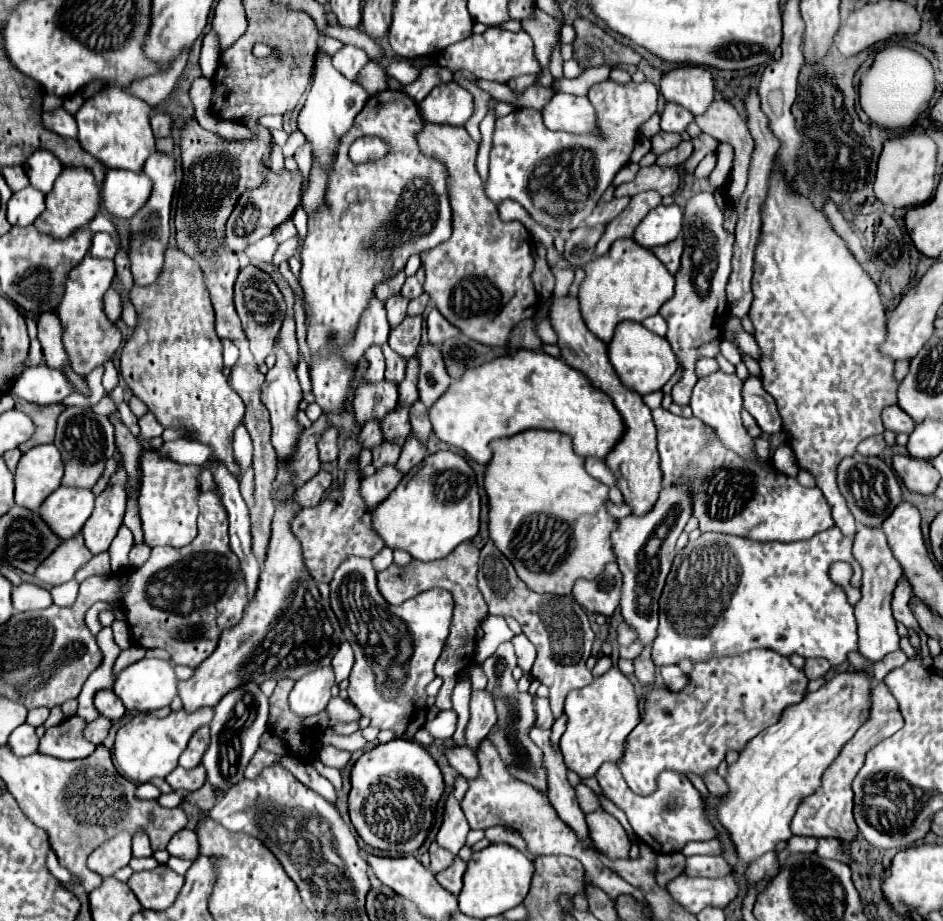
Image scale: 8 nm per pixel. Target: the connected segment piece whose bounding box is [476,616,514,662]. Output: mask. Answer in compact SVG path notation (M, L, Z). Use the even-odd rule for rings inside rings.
M488 616L482 622L482 630L484 630L484 638L478 640L478 648L476 648L476 662L484 662L488 656L494 654L494 650L502 644L512 640L514 632L508 628L506 620L500 616Z

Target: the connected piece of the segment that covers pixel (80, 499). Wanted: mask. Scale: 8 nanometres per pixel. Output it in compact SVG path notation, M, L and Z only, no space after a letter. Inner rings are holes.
M60 486L44 500L40 514L44 520L48 520L48 524L52 524L52 530L62 540L68 540L76 536L90 518L94 510L94 498L94 492L88 488Z

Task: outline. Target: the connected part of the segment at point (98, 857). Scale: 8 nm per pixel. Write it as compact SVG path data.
M122 830L112 840L106 840L90 854L88 868L106 878L112 876L116 870L124 868L130 862L130 858L132 858L132 834Z

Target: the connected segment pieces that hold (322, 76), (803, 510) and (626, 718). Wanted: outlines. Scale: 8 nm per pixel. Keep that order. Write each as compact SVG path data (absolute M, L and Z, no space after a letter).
M320 54L316 58L314 70L316 70L314 84L306 96L304 108L300 110L296 118L296 124L298 124L298 130L306 136L306 140L312 146L312 160L326 174L332 174L334 160L336 160L336 148L342 136L352 128L358 112L364 108L368 100L368 92L360 84L352 84L350 80L344 80L344 76L340 76L340 72L336 72L336 68L332 66L328 54Z
M664 408L652 410L652 416L658 428L660 470L664 476L662 486L670 488L688 480L690 494L692 494L692 516L698 518L700 532L732 534L732 536L740 536L740 538L748 538L756 542L770 542L770 540L798 542L834 526L832 512L820 488L806 488L796 478L758 464L760 460L764 464L770 464L770 442L766 438L754 440L754 458L742 458L742 456L736 456L736 452L732 452L730 448L726 448L720 442L720 438L712 432L712 428L694 416L692 418L676 416Z
M612 666L606 674L594 678L592 684L572 690L564 702L564 714L568 716L566 732L560 738L560 752L568 770L574 770L580 778L590 778L604 762L618 762L624 754L624 740L640 722L638 698L634 684Z

